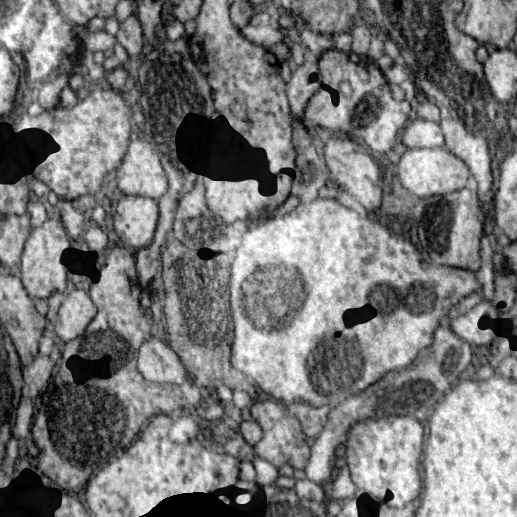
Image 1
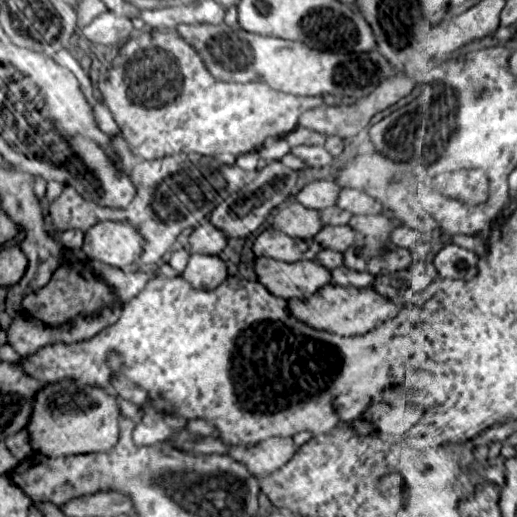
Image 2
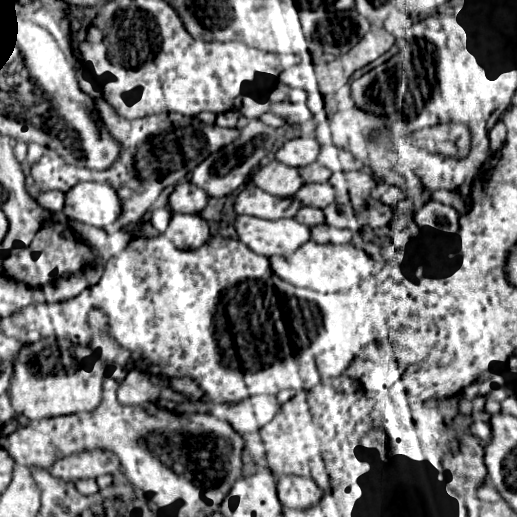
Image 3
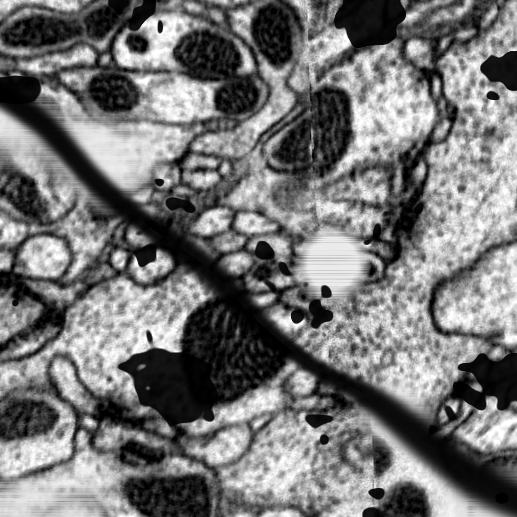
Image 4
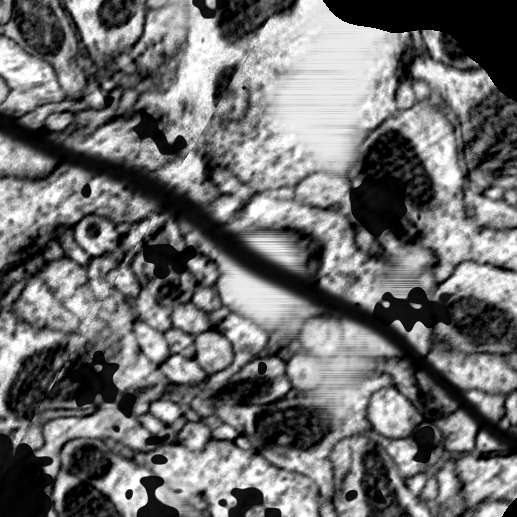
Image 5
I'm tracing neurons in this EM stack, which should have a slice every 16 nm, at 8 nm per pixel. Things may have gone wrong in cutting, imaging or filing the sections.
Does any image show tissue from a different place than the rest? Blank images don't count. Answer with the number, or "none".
1

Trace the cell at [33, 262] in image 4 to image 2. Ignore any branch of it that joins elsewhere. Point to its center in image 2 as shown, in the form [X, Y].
[118, 245]

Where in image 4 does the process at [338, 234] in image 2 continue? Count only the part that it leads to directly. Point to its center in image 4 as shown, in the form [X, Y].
[237, 265]

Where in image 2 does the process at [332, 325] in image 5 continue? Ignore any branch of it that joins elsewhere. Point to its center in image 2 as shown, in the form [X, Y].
[203, 271]

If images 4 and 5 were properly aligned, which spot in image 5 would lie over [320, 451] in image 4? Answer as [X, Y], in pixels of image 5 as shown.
[257, 129]

